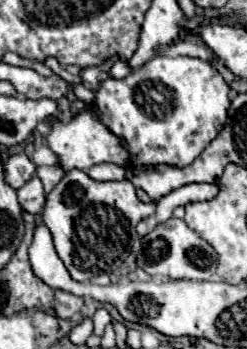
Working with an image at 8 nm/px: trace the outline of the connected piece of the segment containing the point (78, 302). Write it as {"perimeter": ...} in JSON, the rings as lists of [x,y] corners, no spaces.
{"perimeter":[[[55,291],[55,297],[53,297],[53,309],[57,313],[57,317],[61,319],[71,319],[75,313],[79,313],[83,307],[83,299],[73,295],[73,293],[67,293],[67,291]]]}

